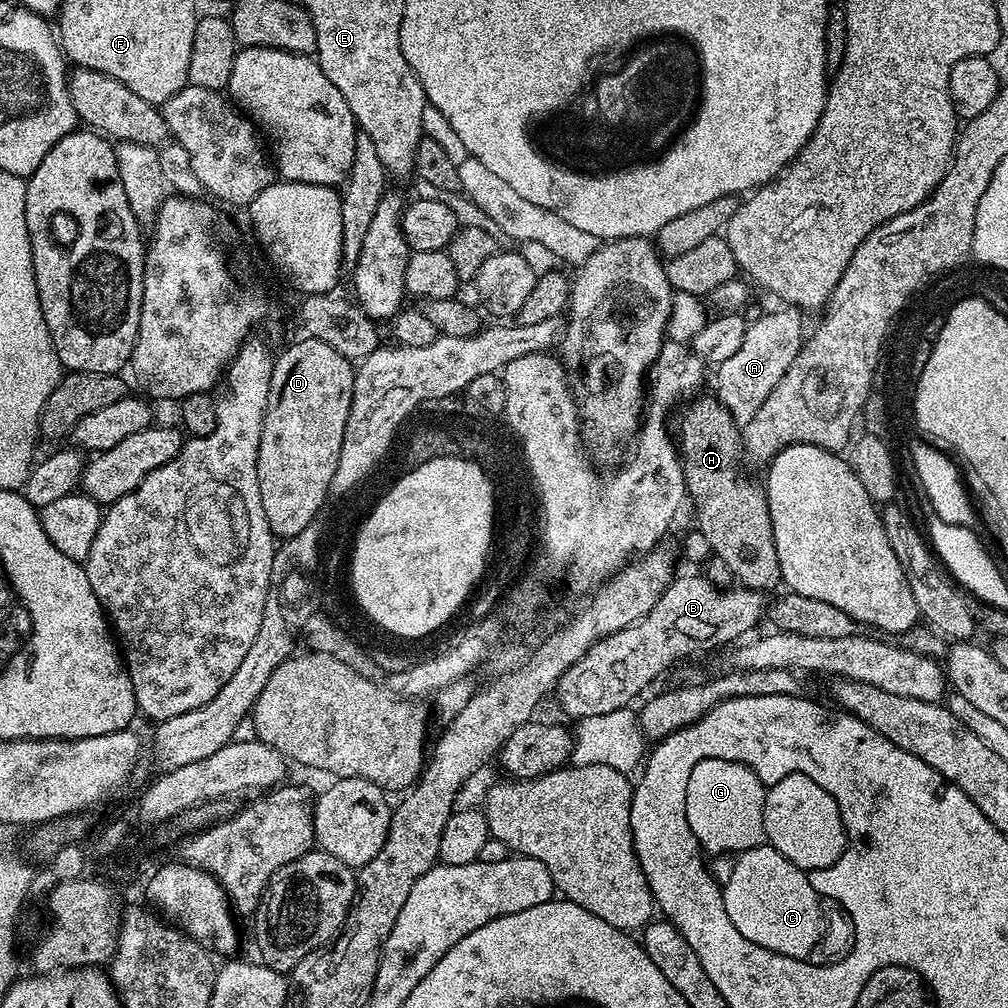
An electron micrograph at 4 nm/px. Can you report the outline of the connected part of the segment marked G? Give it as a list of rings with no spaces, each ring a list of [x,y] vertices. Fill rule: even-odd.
[[[703,759],[690,772],[686,784],[686,820],[701,849],[712,854],[739,854],[765,843],[765,794],[766,786],[746,765],[726,759]]]

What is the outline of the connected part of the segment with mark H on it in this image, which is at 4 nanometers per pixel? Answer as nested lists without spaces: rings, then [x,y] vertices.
[[[699,395],[693,399],[680,422],[678,432],[678,450],[684,468],[684,482],[687,495],[694,502],[696,510],[696,528],[710,543],[713,555],[726,563],[739,586],[754,589],[756,592],[767,593],[781,585],[781,566],[778,563],[777,547],[774,546],[773,523],[770,522],[768,495],[742,472],[739,462],[743,459],[743,433],[741,427],[730,414],[727,407],[715,395]]]

